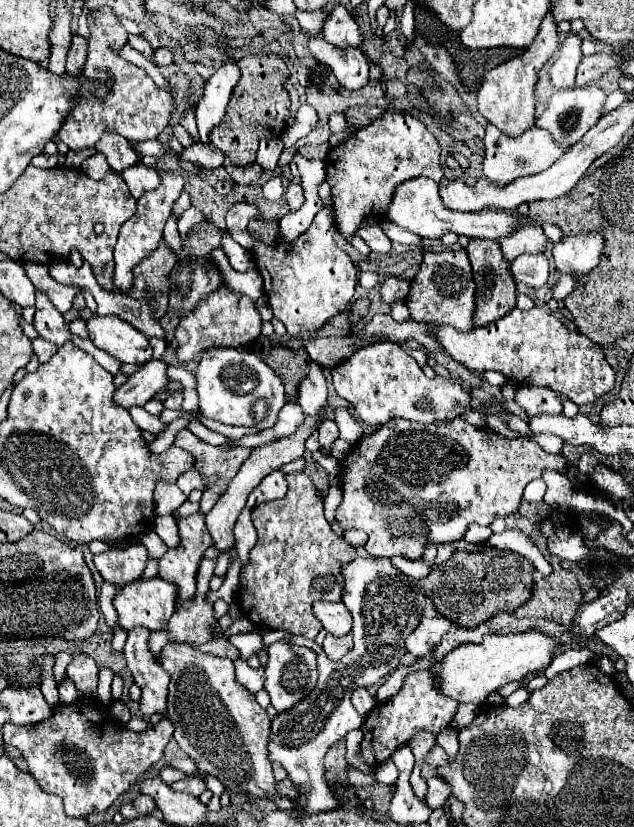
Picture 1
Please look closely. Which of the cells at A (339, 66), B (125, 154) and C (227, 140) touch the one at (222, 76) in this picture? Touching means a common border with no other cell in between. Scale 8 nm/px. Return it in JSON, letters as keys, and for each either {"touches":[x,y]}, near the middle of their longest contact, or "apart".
{"A":"apart","B":"apart","C":{"touches":[228,100]}}

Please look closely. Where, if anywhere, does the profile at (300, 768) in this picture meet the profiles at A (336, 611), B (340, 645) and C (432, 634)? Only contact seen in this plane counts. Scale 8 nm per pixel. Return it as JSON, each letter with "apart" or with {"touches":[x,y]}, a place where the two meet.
{"A":{"touches":[350,613]},"B":{"touches":[343,655]},"C":{"touches":[410,633]}}

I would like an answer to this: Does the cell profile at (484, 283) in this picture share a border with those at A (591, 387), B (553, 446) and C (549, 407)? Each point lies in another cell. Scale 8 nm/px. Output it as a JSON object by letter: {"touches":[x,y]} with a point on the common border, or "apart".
{"A":{"touches":[496,320]},"B":"apart","C":"apart"}

